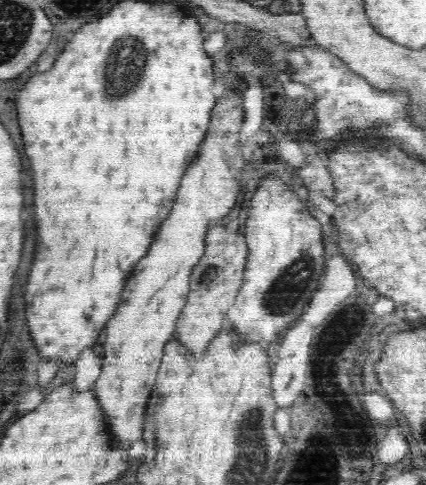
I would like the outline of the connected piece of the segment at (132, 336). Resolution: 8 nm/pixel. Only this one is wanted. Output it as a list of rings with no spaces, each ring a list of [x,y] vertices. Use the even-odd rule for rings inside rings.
[[[230,94],[226,100],[217,102],[216,108],[212,108],[210,114],[210,124],[208,124],[208,134],[206,140],[202,140],[198,150],[196,160],[188,166],[180,190],[178,190],[178,200],[174,204],[174,210],[170,216],[162,222],[162,230],[156,236],[156,242],[150,246],[148,256],[142,258],[136,264],[136,270],[126,284],[126,290],[122,292],[122,304],[118,305],[118,310],[110,318],[106,327],[106,339],[103,344],[104,356],[102,357],[102,370],[97,381],[93,384],[96,389],[98,404],[106,412],[110,420],[110,433],[114,432],[113,441],[126,444],[130,448],[132,442],[142,438],[144,430],[144,412],[146,404],[150,398],[150,392],[154,390],[154,380],[158,374],[158,366],[162,360],[162,352],[166,342],[172,340],[172,334],[177,325],[181,310],[186,306],[188,298],[190,275],[192,275],[194,266],[203,257],[205,253],[205,239],[210,225],[214,221],[222,220],[236,204],[238,190],[242,186],[242,166],[244,160],[238,142],[240,127],[244,122],[243,94]]]

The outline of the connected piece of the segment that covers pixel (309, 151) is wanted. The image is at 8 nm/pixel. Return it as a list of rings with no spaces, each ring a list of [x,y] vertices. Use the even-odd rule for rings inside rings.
[[[300,140],[300,147],[306,153],[306,160],[298,169],[299,176],[304,178],[305,186],[312,186],[312,188],[307,188],[307,191],[320,192],[327,199],[334,200],[335,190],[332,188],[332,176],[330,176],[330,172],[326,168],[326,162],[318,156],[322,152],[322,148],[308,142],[308,140]]]

